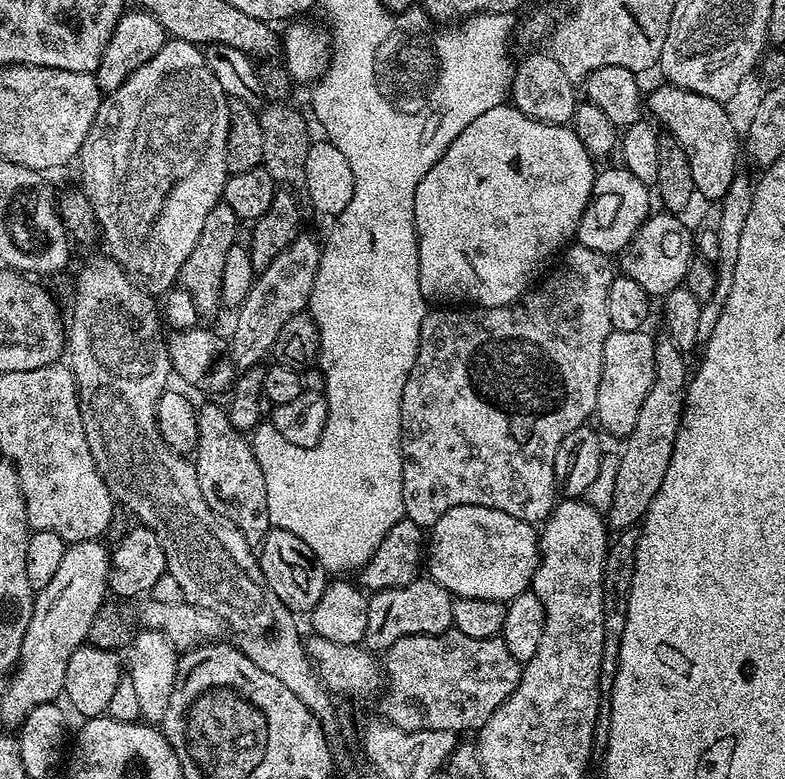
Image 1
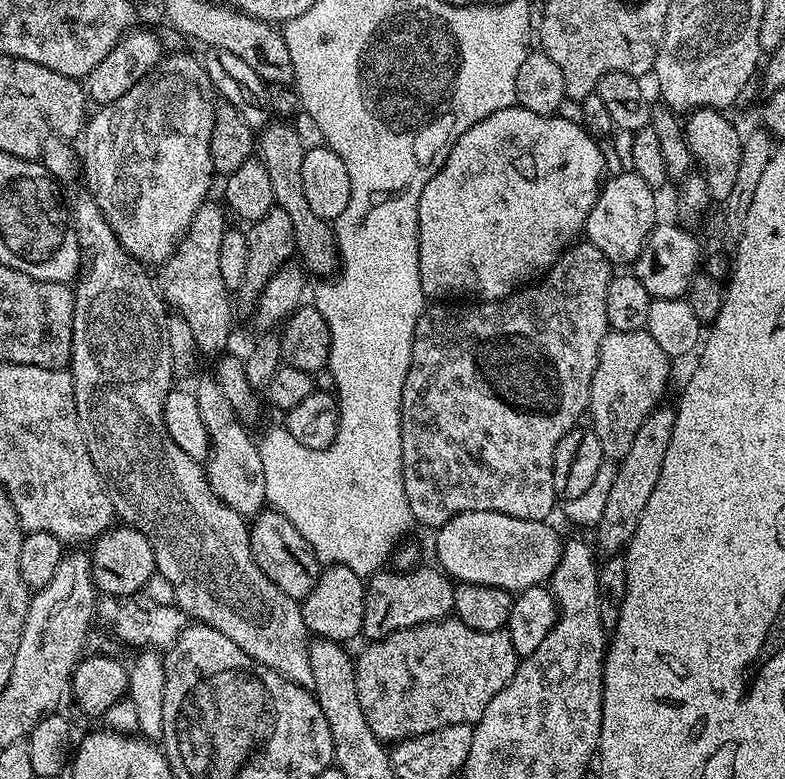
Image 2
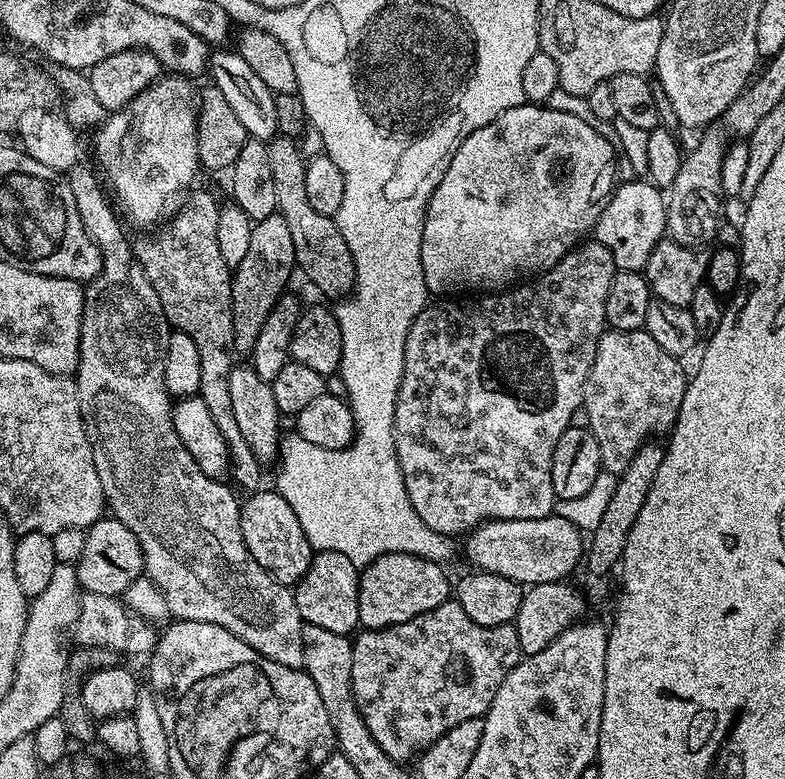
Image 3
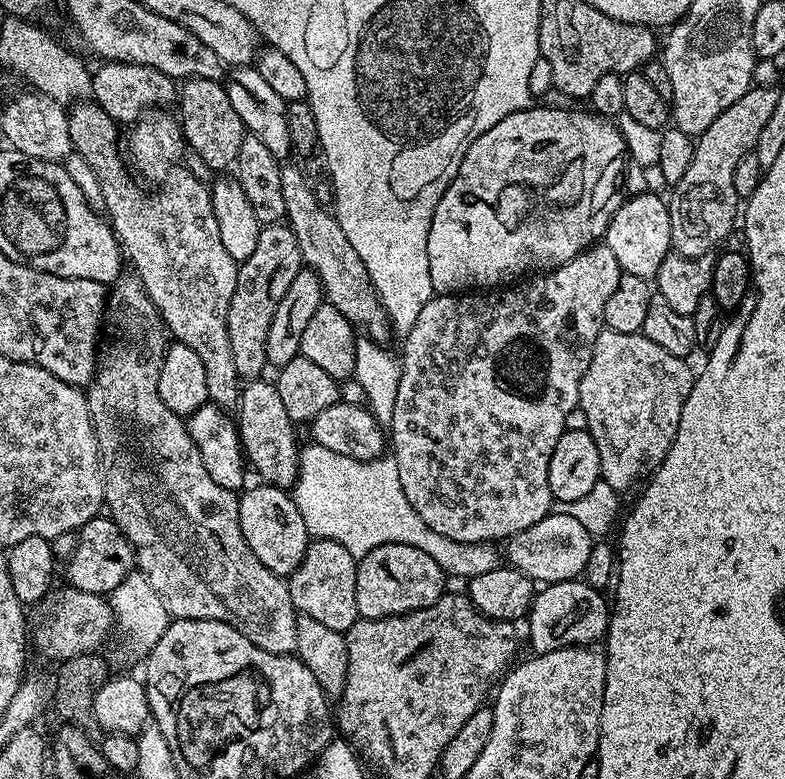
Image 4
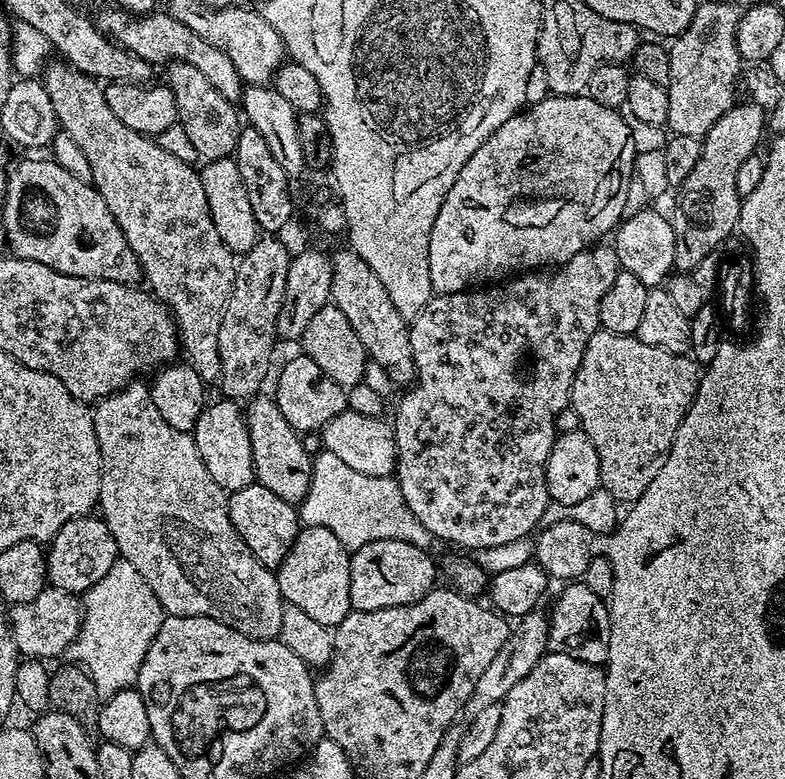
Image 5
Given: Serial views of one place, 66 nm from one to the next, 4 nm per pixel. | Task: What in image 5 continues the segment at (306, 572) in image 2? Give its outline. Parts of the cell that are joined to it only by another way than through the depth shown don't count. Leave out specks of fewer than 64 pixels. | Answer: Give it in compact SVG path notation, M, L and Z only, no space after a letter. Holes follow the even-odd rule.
M255 482L229 495L228 513L230 522L234 522L234 530L238 530L242 542L250 546L254 558L273 570L279 568L284 561L302 527L302 521L293 505L282 502L278 494Z

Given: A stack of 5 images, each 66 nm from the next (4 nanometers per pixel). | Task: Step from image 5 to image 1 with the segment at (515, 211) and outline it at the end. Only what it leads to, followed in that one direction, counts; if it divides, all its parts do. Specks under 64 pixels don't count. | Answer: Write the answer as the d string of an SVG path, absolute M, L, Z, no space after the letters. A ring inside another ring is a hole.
M505 102L494 106L494 110L486 110L486 114L478 114L454 142L426 170L426 178L418 182L418 190L414 190L414 222L416 223L416 245L418 246L418 266L420 267L420 289L425 301L433 302L440 306L475 306L478 308L493 308L512 304L523 292L527 292L541 279L540 267L559 253L575 237L576 227L580 225L582 214L588 205L592 194L592 183L596 180L597 169L592 168L593 157L578 142L576 133L571 127L563 124L547 124L541 120L530 118L522 114L511 103Z

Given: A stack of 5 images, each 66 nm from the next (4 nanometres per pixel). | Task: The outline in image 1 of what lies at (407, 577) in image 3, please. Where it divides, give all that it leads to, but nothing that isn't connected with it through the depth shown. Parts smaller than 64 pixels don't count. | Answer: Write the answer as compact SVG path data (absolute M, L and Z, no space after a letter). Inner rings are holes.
M417 578L406 586L387 588L368 596L366 634L363 647L373 654L383 653L398 638L437 636L452 628L454 596L431 578Z

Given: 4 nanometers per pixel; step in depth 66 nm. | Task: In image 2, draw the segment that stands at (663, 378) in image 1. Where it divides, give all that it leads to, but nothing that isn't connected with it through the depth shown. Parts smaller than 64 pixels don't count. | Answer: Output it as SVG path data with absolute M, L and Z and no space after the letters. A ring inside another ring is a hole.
M675 407L655 408L642 422L642 426L638 426L638 434L630 445L630 450L626 450L624 457L616 464L614 482L610 485L610 494L606 497L602 518L594 529L594 548L597 553L605 557L623 553L634 538L634 530L638 530L642 510L646 510L646 502L650 502L654 486L658 486L658 474L662 474L662 461L666 459L666 446L670 446L670 434L674 430L675 417Z

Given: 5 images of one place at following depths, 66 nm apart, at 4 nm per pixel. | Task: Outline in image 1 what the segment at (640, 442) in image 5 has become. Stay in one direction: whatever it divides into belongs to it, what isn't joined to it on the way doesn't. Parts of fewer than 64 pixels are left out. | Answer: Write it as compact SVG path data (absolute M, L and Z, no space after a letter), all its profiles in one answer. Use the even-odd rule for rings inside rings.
M648 330L639 332L614 332L606 338L606 346L602 350L602 378L598 382L596 395L595 419L600 419L599 427L612 436L627 438L630 430L634 430L634 422L638 419L638 410L642 410L642 402L646 394L650 394L650 386L654 382L654 346L656 340Z

